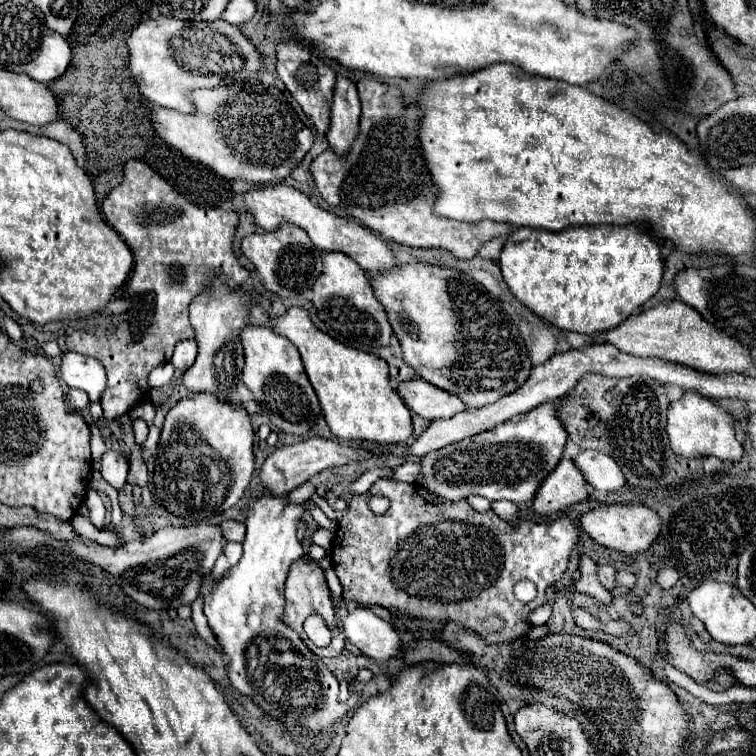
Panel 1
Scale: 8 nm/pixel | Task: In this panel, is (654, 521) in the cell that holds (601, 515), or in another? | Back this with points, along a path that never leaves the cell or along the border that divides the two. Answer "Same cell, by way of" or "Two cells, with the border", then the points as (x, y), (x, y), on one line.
Same cell, by way of (641, 515)

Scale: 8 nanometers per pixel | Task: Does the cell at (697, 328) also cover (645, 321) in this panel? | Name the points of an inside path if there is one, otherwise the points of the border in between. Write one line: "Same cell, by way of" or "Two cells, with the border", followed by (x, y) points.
Same cell, by way of (685, 336), (662, 332)

